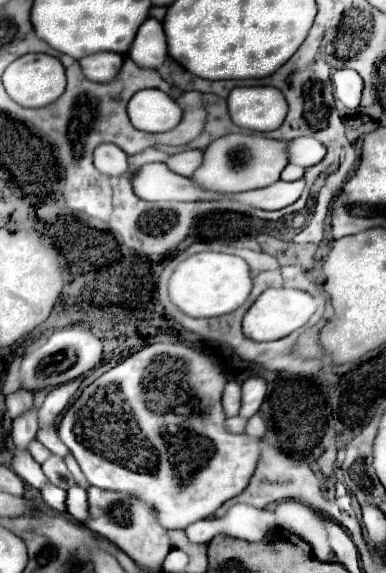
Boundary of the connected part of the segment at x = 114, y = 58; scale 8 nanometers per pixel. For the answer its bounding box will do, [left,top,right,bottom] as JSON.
[79,53,123,83]

